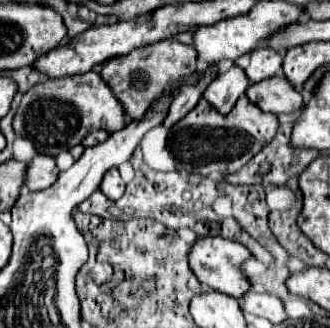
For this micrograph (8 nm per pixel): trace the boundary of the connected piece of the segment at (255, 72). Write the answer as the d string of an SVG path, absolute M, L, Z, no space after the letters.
M260 48L250 54L250 62L246 66L246 74L250 84L276 76L282 68L282 56L272 48Z

